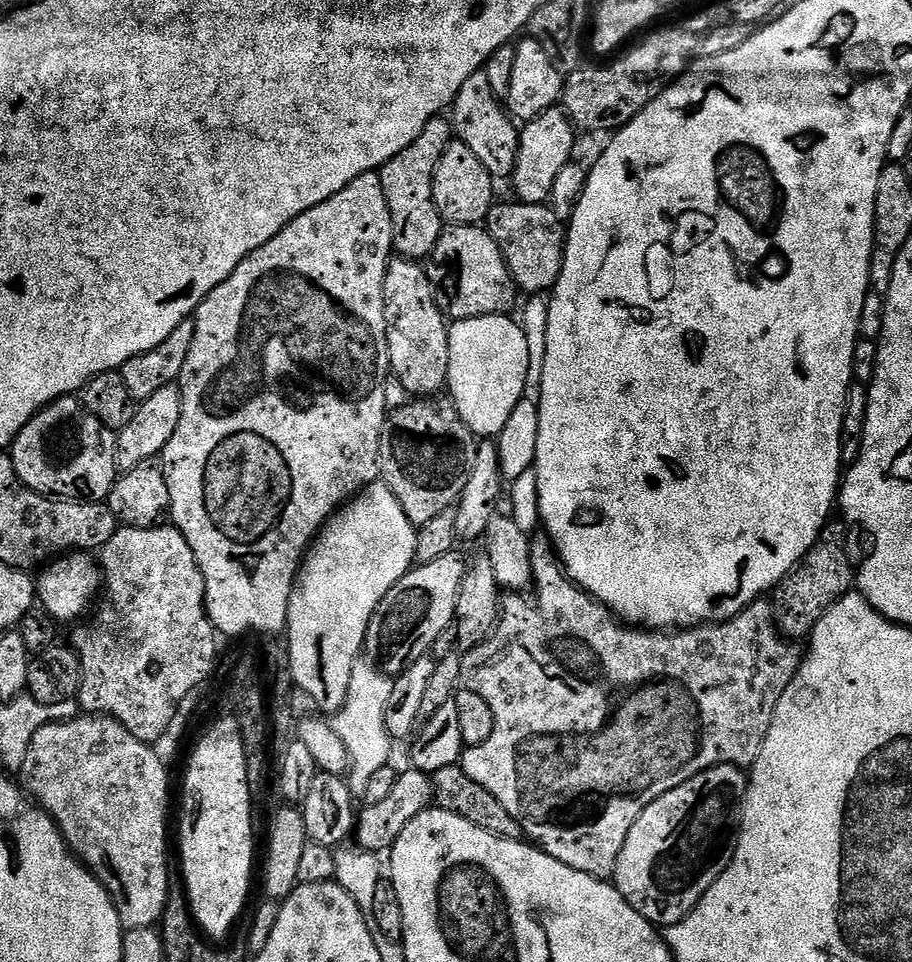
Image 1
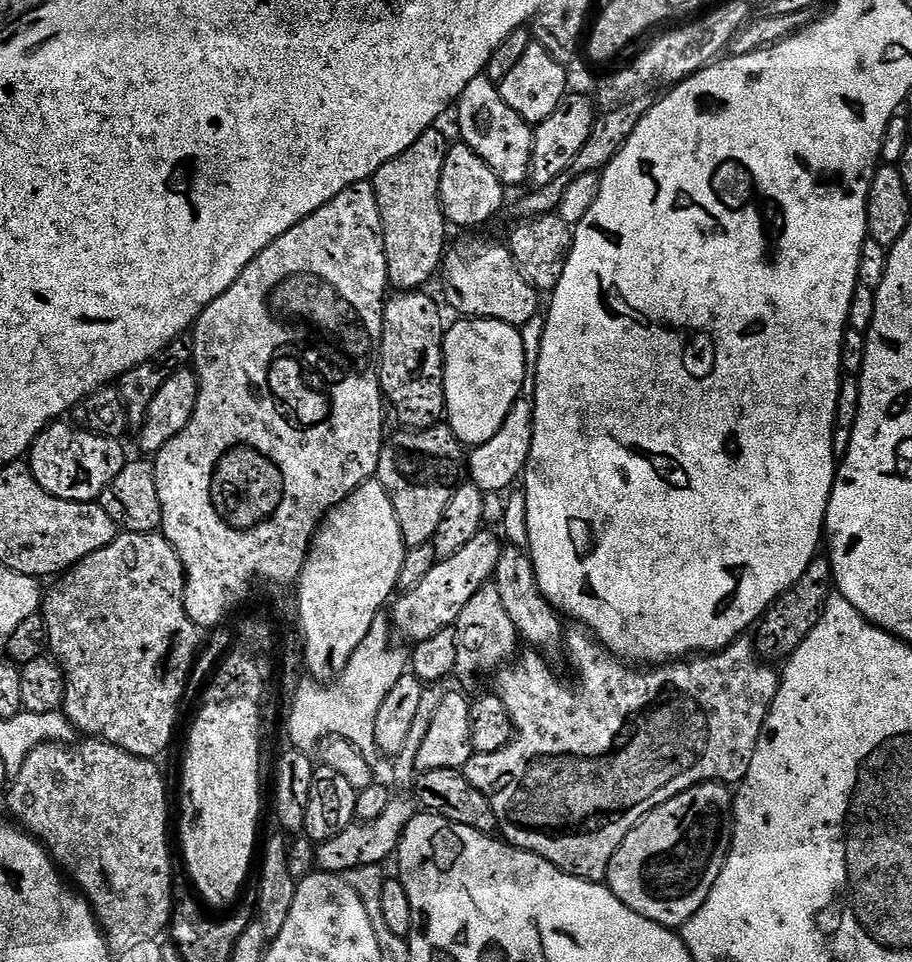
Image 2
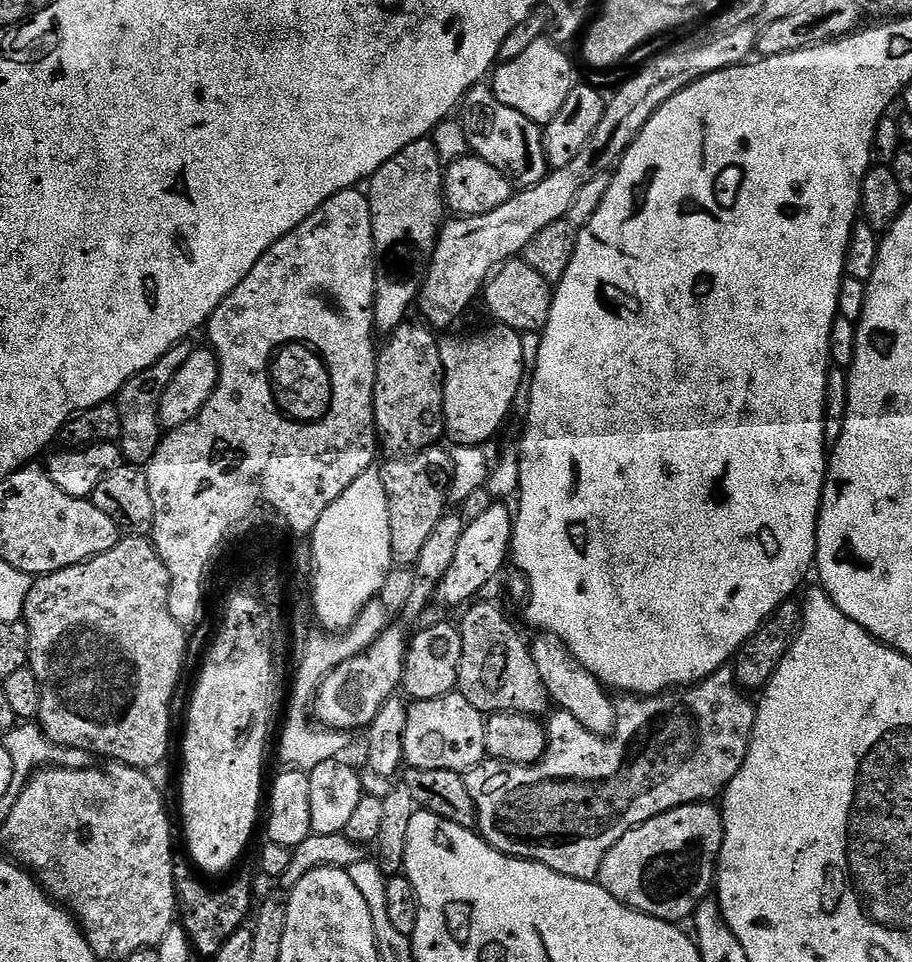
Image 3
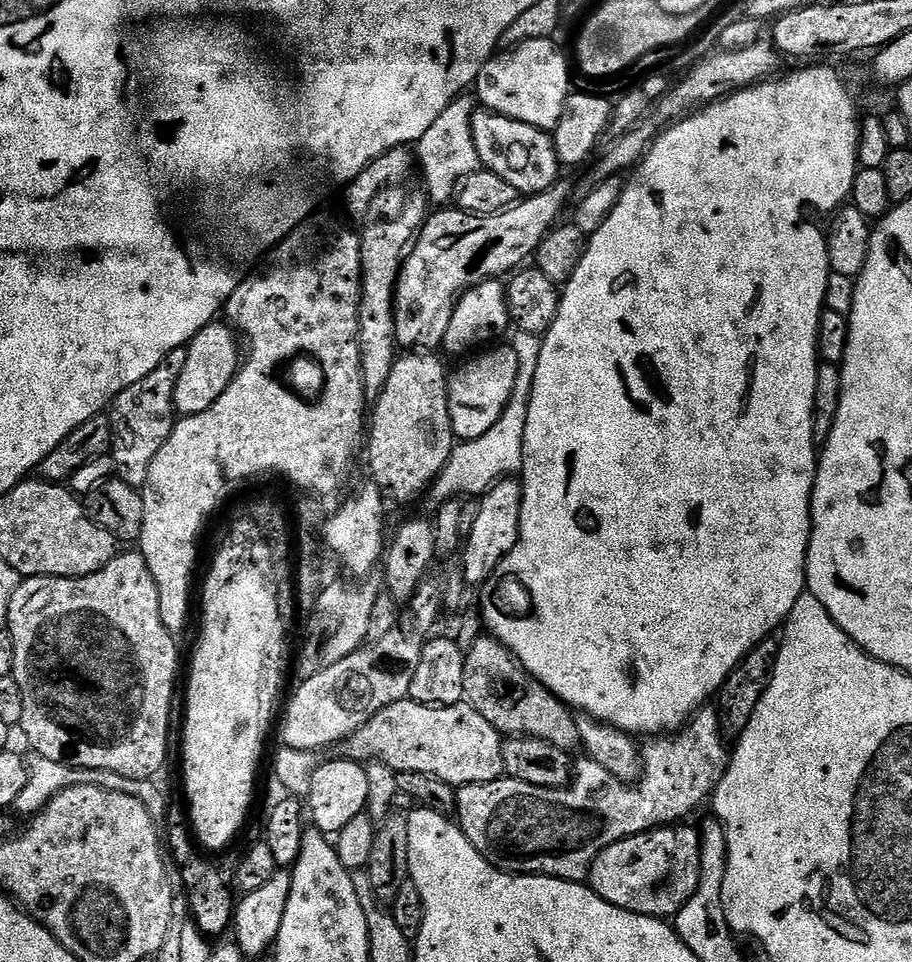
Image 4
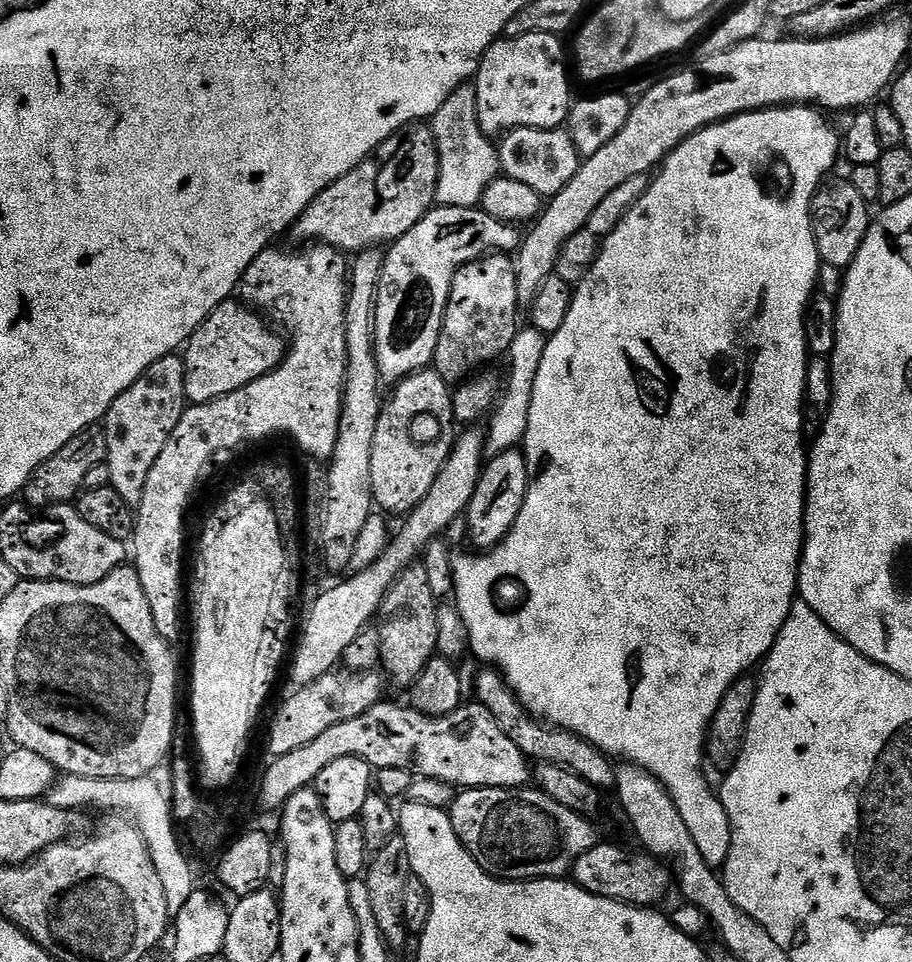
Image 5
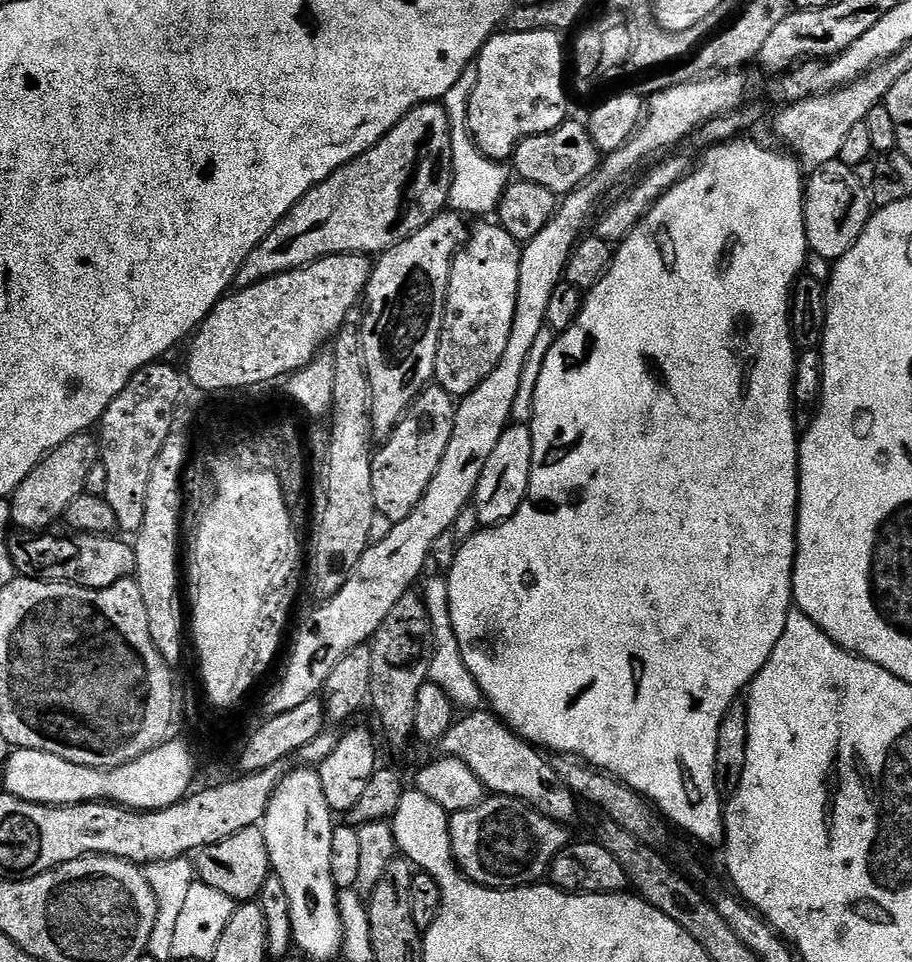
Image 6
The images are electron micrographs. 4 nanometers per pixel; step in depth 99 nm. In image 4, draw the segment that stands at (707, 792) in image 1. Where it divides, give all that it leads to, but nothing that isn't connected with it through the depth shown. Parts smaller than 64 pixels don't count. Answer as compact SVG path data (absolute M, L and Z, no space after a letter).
M657 826L651 832L628 836L624 840L606 846L590 869L590 887L603 900L639 916L672 918L696 892L700 885L700 832L684 826Z

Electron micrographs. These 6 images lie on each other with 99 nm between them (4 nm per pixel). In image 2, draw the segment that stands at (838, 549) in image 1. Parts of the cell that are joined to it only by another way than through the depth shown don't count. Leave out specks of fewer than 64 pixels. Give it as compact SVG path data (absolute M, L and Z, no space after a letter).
M817 558L810 562L806 574L790 586L781 596L768 607L758 627L755 629L754 643L761 660L765 662L783 661L785 658L794 654L798 646L814 630L814 626L820 620L820 615L824 609L824 604L828 601L829 596L833 595L834 581L832 579L832 561L827 558Z

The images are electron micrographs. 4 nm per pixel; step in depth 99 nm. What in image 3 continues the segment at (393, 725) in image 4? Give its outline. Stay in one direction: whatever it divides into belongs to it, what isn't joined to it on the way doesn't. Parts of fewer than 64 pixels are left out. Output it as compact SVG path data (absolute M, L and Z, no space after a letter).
M459 690L433 700L417 700L408 709L404 758L408 768L450 770L461 774L477 768L486 759L486 716L470 706Z

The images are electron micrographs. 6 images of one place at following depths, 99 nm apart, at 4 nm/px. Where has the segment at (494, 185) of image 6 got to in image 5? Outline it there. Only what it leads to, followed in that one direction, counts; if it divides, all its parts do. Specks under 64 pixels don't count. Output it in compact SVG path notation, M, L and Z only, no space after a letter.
M475 87L454 90L431 117L430 127L438 150L438 190L436 204L445 208L475 208L486 190L501 175L497 145L482 130Z

